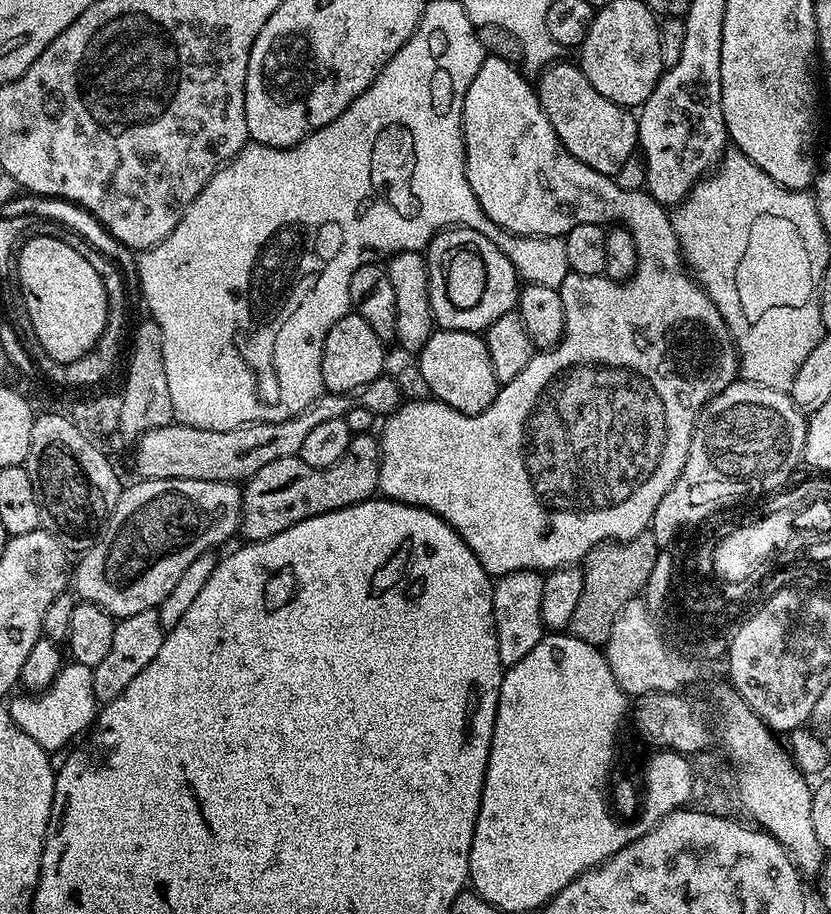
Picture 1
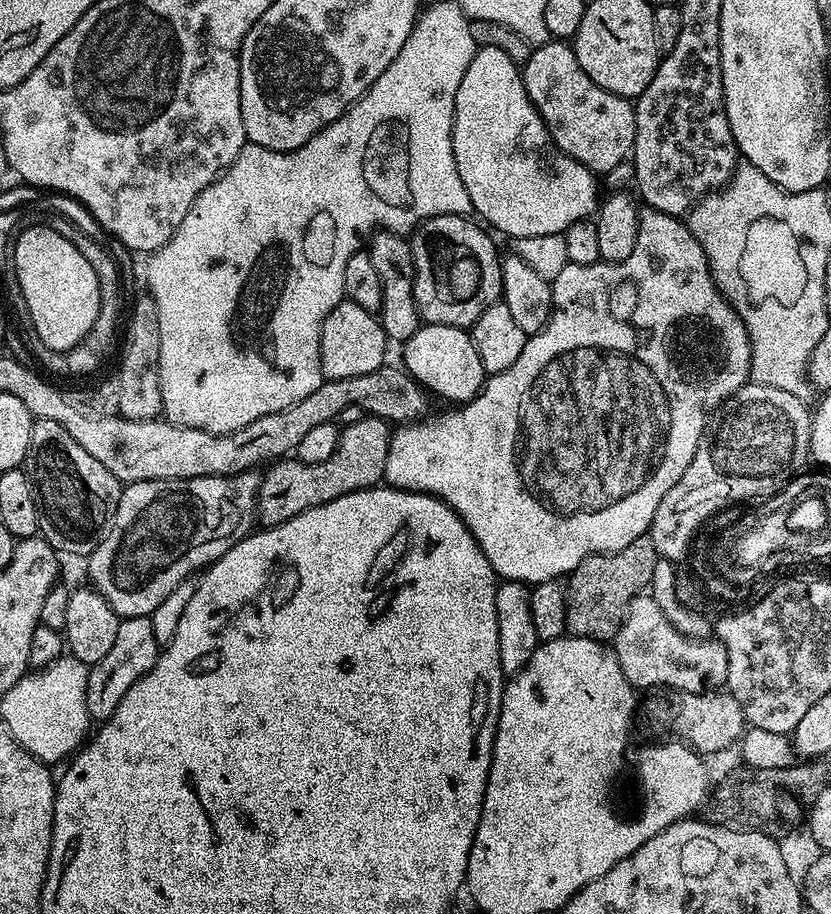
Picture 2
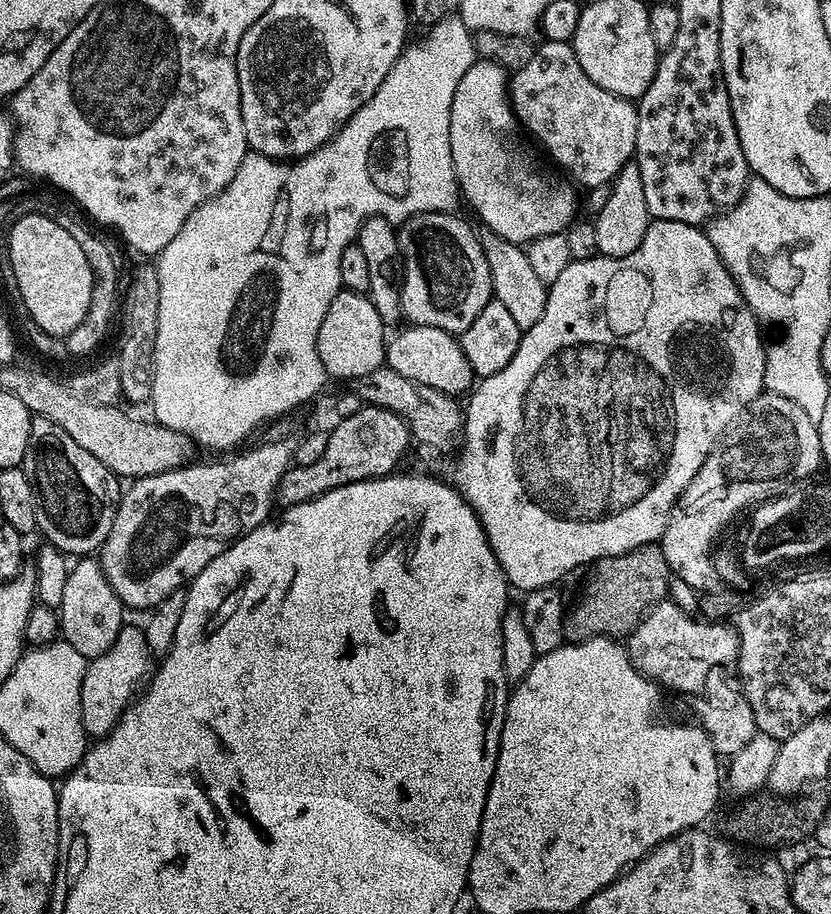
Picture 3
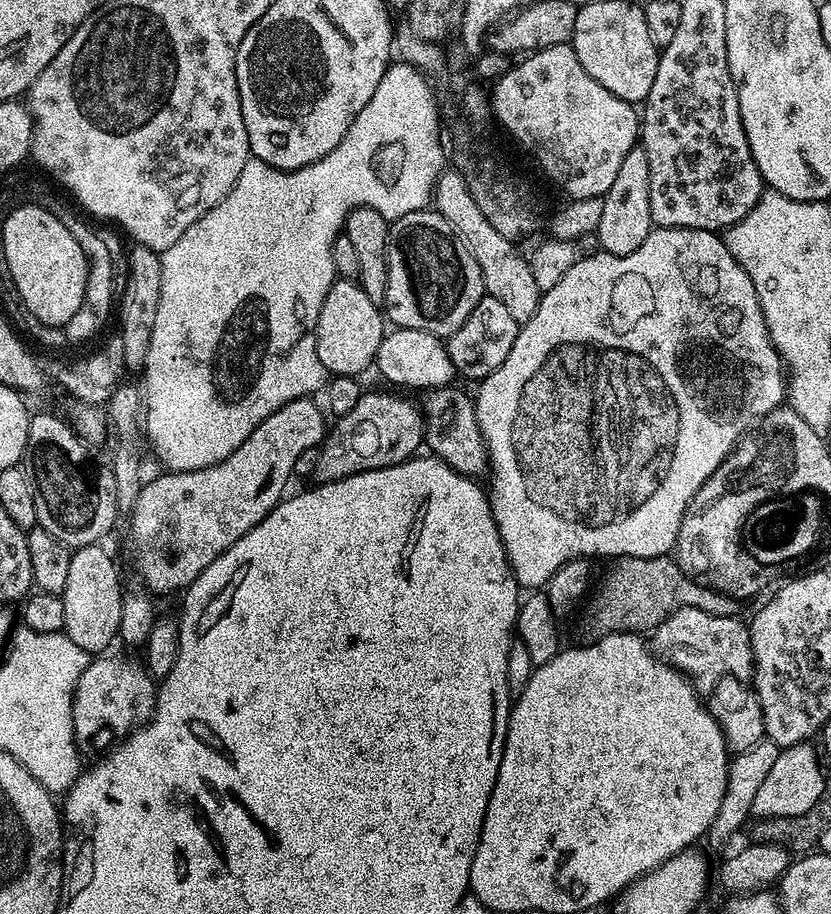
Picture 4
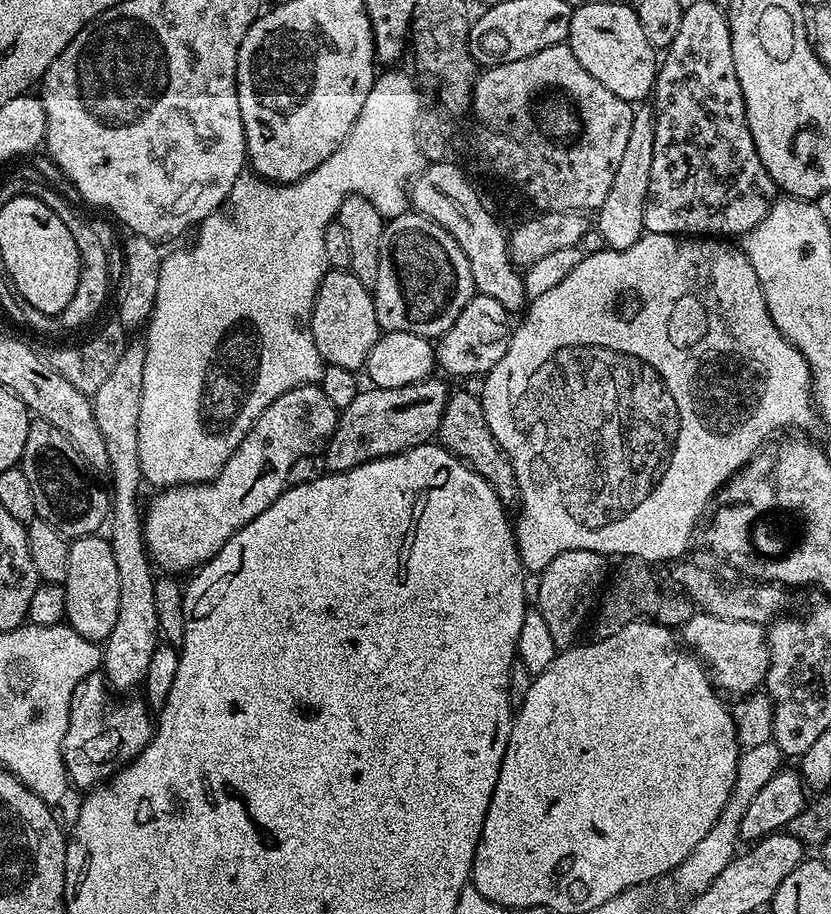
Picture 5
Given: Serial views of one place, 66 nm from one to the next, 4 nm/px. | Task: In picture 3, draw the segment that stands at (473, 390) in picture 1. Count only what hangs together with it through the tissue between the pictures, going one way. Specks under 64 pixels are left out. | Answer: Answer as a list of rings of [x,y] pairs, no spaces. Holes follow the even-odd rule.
[[[417,324],[401,327],[400,330],[393,340],[391,337],[387,341],[387,367],[398,370],[398,374],[405,378],[414,378],[414,382],[422,382],[422,386],[434,386],[434,390],[442,390],[455,397],[473,387],[472,367],[470,362],[466,362],[466,354],[462,354],[462,346],[453,333]]]

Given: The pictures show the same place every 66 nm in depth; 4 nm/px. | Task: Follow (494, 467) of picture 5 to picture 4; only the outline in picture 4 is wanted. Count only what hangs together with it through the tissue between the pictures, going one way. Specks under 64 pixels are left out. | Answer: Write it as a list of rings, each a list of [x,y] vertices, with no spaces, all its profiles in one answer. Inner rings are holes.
[[[457,386],[433,388],[422,403],[422,411],[426,421],[426,448],[431,455],[444,460],[453,470],[463,476],[480,478],[489,471],[488,448],[482,438],[482,430],[478,426],[476,401],[467,396]]]

